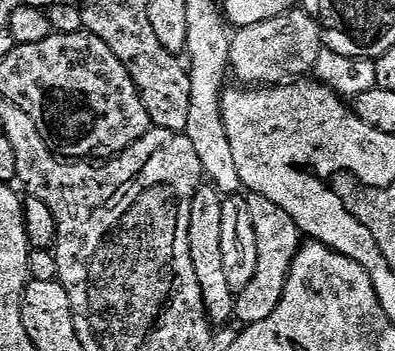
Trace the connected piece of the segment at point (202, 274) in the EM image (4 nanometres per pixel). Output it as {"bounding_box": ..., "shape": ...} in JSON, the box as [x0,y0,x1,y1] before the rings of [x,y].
{"bounding_box":[189,186,236,324],"shape":[[[200,186],[191,202],[189,221],[189,253],[197,284],[203,294],[202,308],[212,324],[232,322],[235,319],[236,292],[229,289],[229,281],[225,277],[225,261],[221,261],[221,209],[224,202],[224,196],[215,187]]]}

